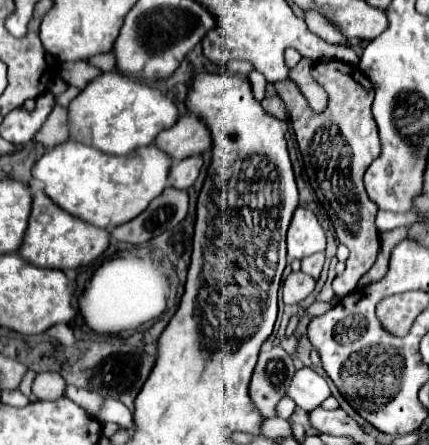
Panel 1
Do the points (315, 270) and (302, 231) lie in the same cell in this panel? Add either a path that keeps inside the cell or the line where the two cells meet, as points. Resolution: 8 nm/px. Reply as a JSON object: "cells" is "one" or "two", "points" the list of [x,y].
{"cells":"two","points":[[289,260],[299,259],[301,261],[303,258],[306,258],[307,256],[312,256],[317,252],[325,251]]}

